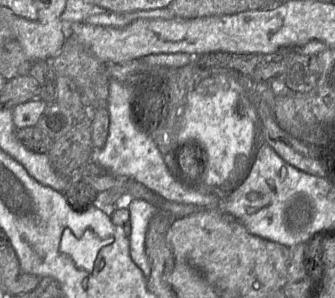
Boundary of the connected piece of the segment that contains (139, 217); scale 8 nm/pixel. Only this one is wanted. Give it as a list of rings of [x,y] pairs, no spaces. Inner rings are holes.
[[[137,198],[130,202],[127,209],[130,212],[131,223],[130,256],[148,278],[151,273],[151,265],[145,250],[145,239],[149,223],[158,209],[150,202]]]

